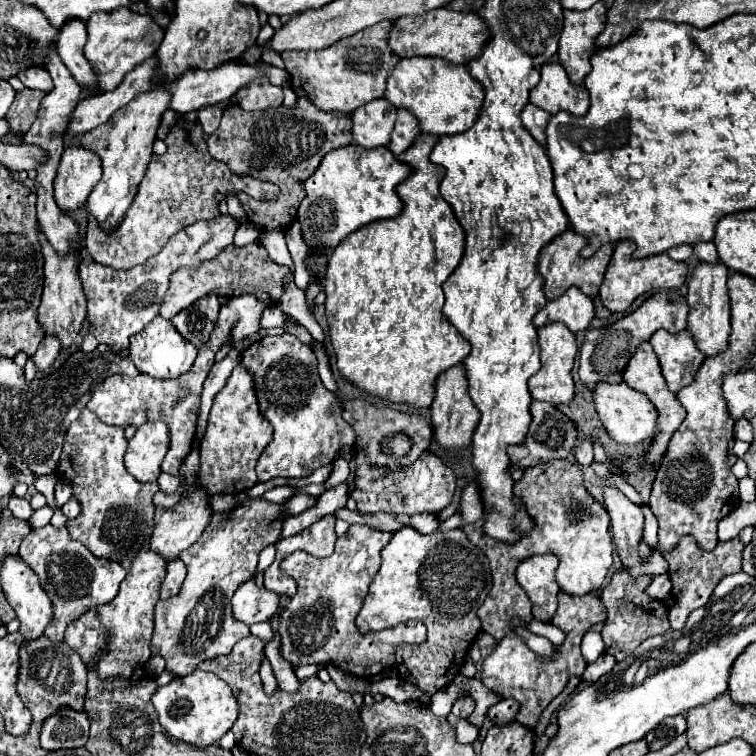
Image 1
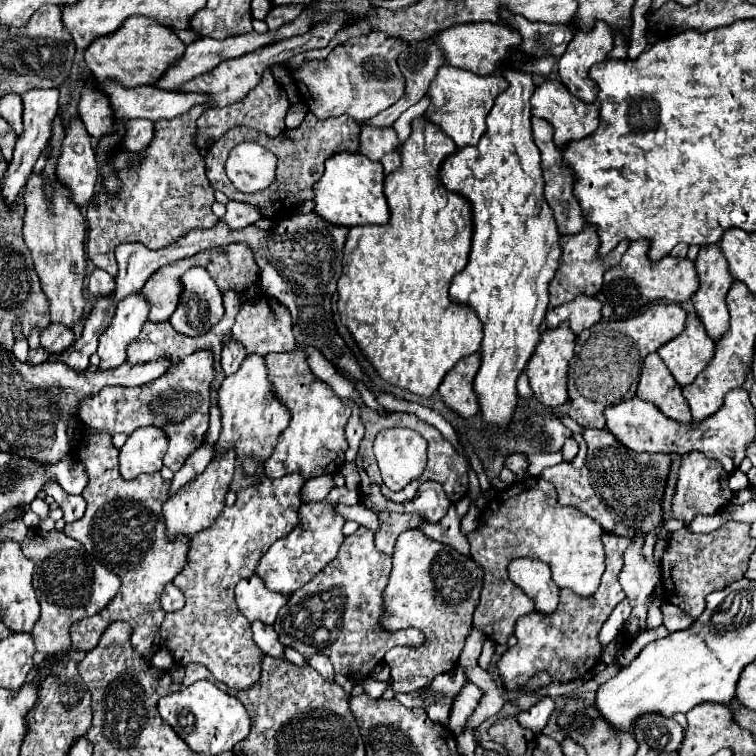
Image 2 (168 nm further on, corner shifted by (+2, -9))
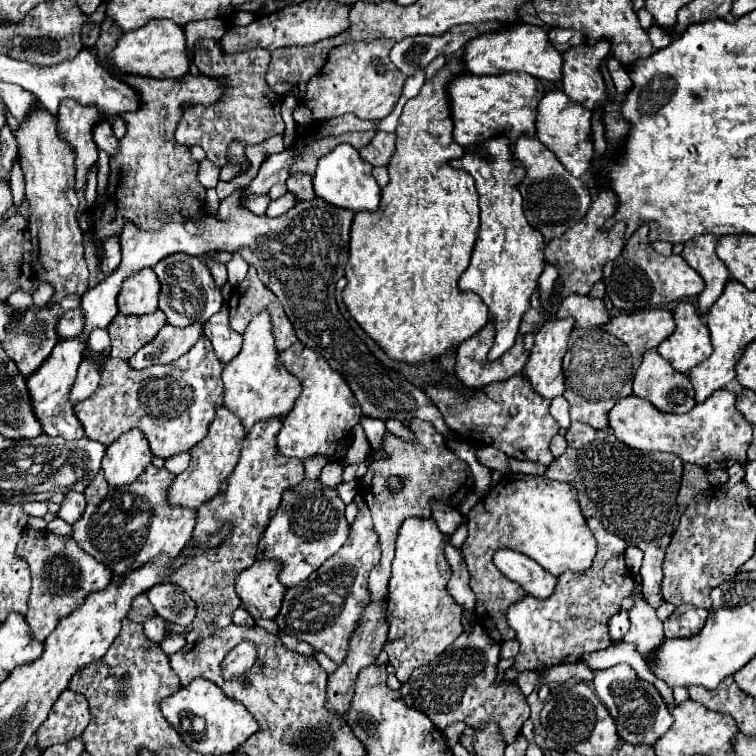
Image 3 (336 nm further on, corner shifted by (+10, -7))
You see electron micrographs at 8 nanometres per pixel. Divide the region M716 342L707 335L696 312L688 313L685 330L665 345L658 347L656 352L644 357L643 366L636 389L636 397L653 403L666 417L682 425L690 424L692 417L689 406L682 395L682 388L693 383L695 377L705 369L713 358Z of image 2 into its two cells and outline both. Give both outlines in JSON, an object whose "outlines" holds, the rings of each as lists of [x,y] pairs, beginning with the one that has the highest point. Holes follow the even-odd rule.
{"outlines":[[[[696,312],[688,313],[685,330],[656,350],[678,387],[687,387],[713,358],[716,342],[707,335]]],[[[656,352],[644,357],[636,397],[653,403],[666,417],[682,425],[690,424],[692,417],[689,406],[682,395],[673,375]]]]}

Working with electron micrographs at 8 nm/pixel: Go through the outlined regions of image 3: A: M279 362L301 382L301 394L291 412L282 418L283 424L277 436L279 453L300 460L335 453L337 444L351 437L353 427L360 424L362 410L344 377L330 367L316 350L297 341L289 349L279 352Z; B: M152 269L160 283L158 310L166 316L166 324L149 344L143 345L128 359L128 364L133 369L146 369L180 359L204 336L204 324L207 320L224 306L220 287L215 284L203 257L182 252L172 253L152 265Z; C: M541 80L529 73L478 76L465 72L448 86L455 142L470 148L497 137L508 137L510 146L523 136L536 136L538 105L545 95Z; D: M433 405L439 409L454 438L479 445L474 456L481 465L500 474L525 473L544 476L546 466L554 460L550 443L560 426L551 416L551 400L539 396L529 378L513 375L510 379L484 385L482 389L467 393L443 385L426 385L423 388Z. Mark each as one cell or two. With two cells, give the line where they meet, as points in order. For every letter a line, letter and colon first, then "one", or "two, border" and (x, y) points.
A: one
B: two, border (166, 323), (169, 322), (177, 326), (186, 326), (195, 321), (202, 321), (204, 323)
C: one
D: two, border (479, 446), (494, 446), (511, 458), (538, 461), (545, 466)

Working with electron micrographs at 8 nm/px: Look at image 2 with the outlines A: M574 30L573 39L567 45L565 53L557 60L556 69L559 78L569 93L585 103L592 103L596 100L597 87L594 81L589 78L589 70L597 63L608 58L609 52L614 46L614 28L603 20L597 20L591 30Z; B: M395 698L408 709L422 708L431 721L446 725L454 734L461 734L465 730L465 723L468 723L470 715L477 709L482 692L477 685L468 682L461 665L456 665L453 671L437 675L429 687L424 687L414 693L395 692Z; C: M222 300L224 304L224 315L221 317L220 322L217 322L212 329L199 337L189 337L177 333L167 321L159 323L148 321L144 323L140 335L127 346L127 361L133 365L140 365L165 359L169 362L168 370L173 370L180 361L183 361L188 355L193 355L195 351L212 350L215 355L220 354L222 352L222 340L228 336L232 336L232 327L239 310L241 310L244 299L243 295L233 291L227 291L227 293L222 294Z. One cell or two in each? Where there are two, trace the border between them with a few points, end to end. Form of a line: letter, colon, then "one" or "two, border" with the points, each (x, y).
A: one
B: two, border (468, 682), (456, 693), (451, 703), (446, 724)
C: one

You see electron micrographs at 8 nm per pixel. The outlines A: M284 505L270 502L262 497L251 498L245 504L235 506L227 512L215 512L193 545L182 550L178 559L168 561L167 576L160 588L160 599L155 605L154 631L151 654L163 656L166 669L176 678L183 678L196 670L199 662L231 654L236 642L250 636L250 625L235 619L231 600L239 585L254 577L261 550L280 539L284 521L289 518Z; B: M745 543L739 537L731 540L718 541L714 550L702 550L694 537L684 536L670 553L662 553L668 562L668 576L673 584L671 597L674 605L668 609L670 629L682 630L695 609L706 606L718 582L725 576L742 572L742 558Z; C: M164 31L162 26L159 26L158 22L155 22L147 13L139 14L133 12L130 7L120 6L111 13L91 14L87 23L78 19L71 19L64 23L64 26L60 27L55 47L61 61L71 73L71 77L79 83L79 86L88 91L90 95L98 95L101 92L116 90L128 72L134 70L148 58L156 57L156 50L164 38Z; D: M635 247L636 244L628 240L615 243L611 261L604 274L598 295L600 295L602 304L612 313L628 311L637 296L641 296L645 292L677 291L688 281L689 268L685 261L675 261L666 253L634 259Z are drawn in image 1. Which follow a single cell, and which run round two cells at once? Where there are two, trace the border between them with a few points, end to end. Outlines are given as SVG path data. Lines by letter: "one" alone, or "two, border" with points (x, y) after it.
A: two, border (178, 559), (185, 566), (185, 576), (180, 590), (174, 595), (160, 599)
B: one
C: two, border (86, 23), (87, 36), (83, 55), (92, 67), (97, 78), (97, 87), (101, 91)
D: one

